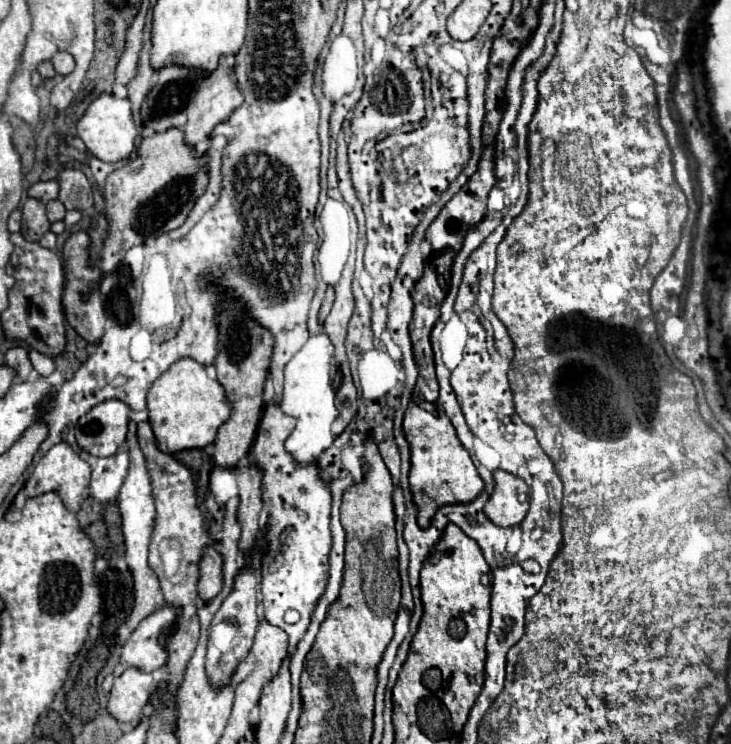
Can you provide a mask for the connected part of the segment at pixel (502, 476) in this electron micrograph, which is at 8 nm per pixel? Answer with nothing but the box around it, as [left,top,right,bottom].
[483,470,529,526]

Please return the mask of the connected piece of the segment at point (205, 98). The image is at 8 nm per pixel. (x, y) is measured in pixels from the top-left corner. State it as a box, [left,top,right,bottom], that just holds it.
[141,58,243,146]

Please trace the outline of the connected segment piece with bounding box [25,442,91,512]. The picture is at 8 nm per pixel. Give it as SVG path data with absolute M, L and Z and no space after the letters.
M59 442L55 446L51 446L51 450L37 462L33 474L29 476L27 480L27 486L25 486L25 494L27 498L29 496L39 496L43 492L57 492L63 500L63 504L71 510L71 512L77 512L83 498L85 498L85 492L89 488L89 480L91 480L91 466L67 444L67 442Z

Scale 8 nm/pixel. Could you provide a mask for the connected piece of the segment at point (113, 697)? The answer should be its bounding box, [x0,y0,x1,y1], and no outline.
[109,668,157,727]

